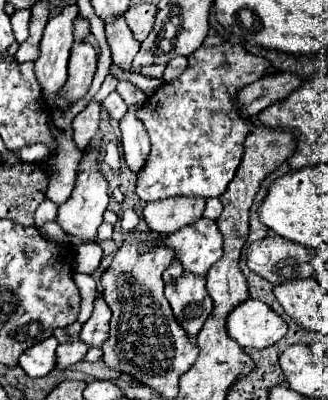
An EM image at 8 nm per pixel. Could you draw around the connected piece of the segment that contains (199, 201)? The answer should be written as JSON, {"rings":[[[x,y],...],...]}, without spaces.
{"rings":[[[176,196],[158,202],[150,202],[144,208],[144,220],[156,234],[172,234],[190,222],[202,218],[206,198]]]}

